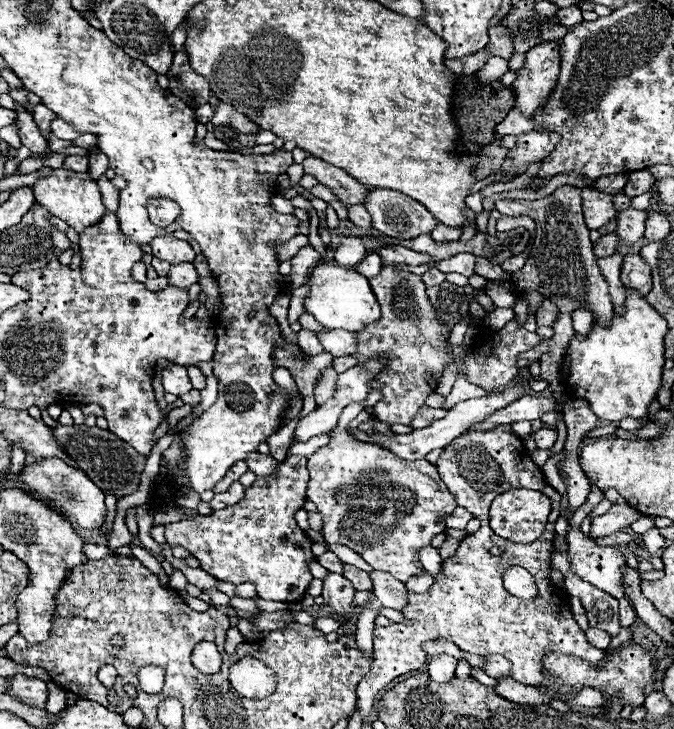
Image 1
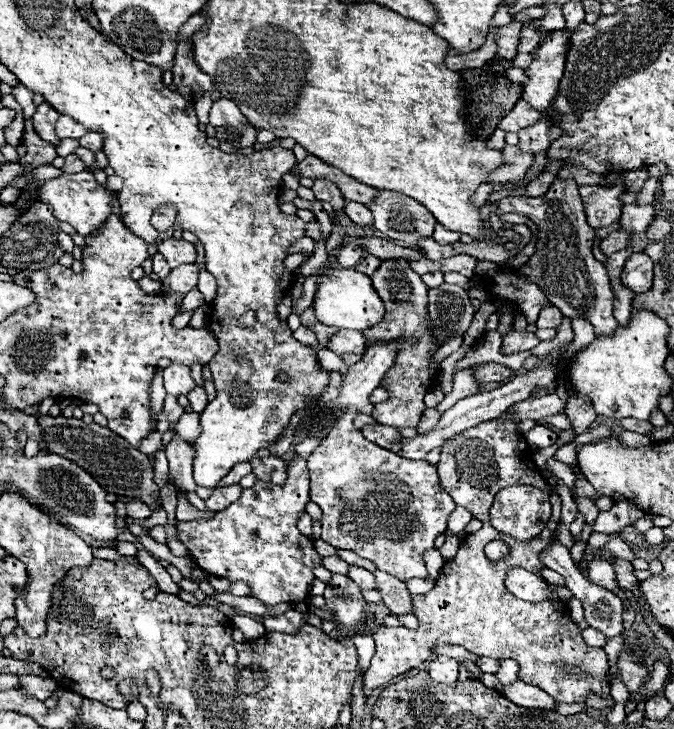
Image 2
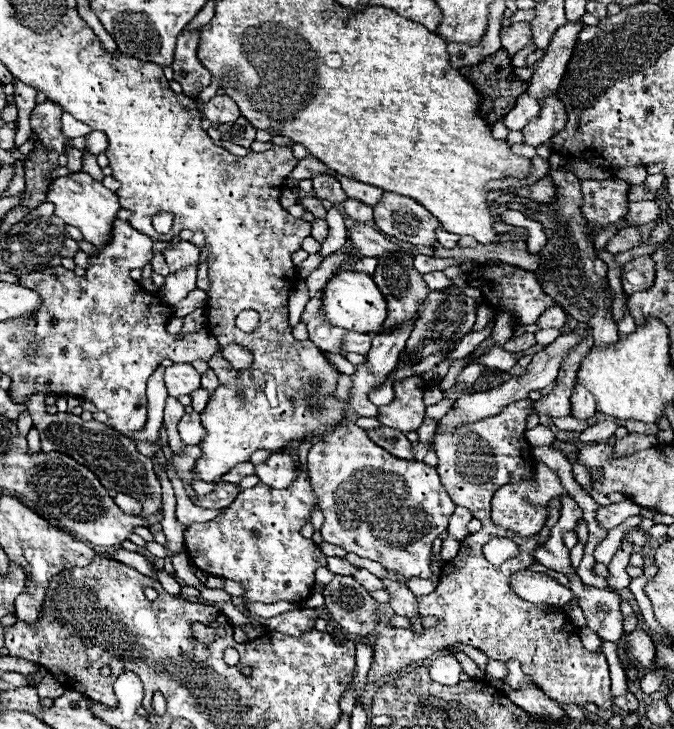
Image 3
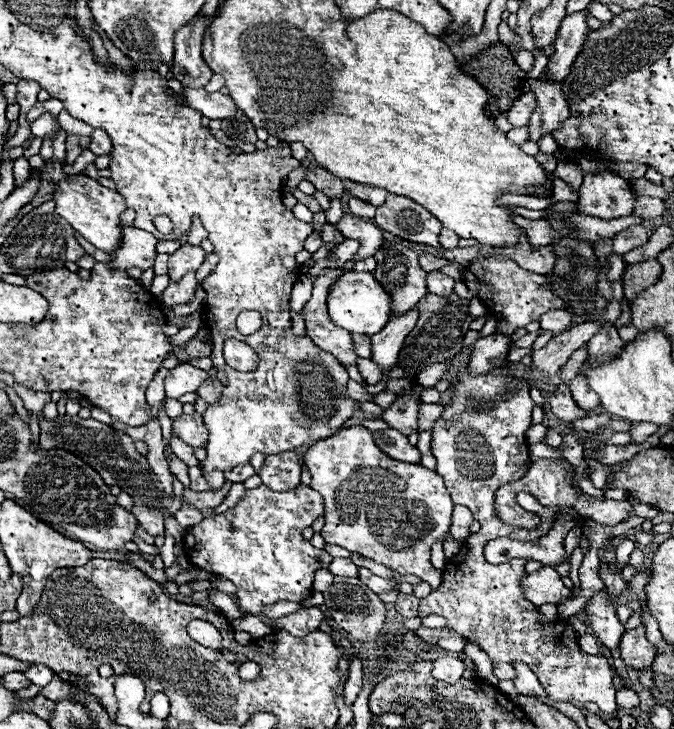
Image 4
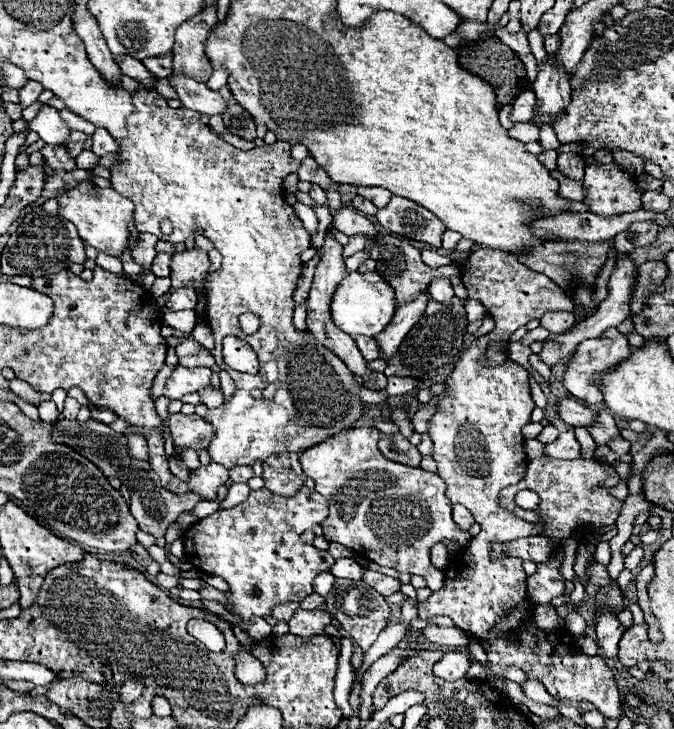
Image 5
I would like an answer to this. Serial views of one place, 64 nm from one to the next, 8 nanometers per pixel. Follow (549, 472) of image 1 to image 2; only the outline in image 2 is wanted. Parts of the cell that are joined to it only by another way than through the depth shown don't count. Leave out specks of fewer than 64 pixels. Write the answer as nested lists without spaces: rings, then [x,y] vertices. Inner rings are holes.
[[[574,442],[563,445],[554,455],[554,458],[568,465],[577,465],[577,451]],[[558,480],[558,494],[562,498],[562,524],[570,526],[576,520],[576,516],[578,516],[578,508],[576,508],[576,502],[572,500],[570,488],[564,482],[560,482],[560,480]]]

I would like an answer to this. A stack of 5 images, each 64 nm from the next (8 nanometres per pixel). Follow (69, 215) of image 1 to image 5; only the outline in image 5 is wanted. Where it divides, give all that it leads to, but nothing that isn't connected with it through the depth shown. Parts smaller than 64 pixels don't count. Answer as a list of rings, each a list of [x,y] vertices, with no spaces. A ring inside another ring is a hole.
[[[82,182],[82,184],[78,184],[78,188],[62,194],[58,198],[58,202],[60,202],[60,214],[78,228],[80,238],[88,246],[94,246],[98,252],[106,252],[110,256],[120,258],[126,274],[136,276],[140,272],[142,266],[138,262],[134,262],[134,258],[128,250],[128,246],[130,246],[128,244],[128,238],[130,238],[128,222],[132,220],[132,212],[134,212],[134,204],[128,198],[120,196],[112,188],[98,188],[90,182]]]

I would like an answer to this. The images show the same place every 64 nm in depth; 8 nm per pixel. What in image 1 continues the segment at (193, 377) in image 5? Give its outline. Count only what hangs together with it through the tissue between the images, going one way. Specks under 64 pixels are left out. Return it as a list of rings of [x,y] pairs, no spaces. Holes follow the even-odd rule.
[[[172,364],[172,366],[164,368],[164,372],[162,372],[162,384],[164,384],[166,392],[176,394],[176,396],[186,394],[186,392],[192,390],[188,374],[186,374],[186,366],[178,366],[178,364]]]

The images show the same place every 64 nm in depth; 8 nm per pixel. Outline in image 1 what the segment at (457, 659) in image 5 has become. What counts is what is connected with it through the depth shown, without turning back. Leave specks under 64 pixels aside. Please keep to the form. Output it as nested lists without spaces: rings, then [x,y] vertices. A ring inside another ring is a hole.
[[[438,654],[428,660],[428,676],[436,682],[450,682],[456,674],[458,660],[448,654]]]

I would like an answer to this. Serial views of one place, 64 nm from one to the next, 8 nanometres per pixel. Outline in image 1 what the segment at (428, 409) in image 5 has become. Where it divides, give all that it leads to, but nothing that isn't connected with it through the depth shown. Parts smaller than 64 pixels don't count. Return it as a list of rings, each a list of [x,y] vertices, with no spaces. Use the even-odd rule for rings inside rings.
[[[458,374],[458,376],[456,376],[456,382],[454,382],[454,386],[452,386],[452,392],[446,396],[442,408],[444,408],[444,410],[450,410],[454,404],[458,404],[458,402],[462,402],[462,400],[480,398],[480,396],[486,396],[486,394],[488,394],[486,390],[482,390],[482,388],[478,388],[476,384],[468,382],[464,374]]]

